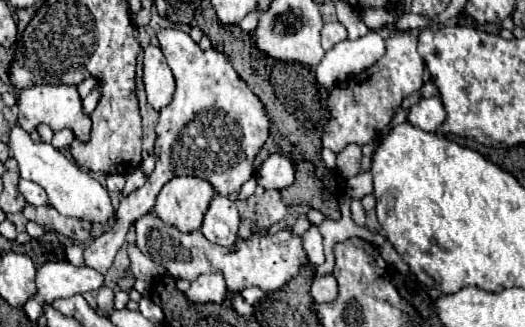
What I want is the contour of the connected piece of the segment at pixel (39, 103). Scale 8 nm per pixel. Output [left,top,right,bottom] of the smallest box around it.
[19,84,91,140]

